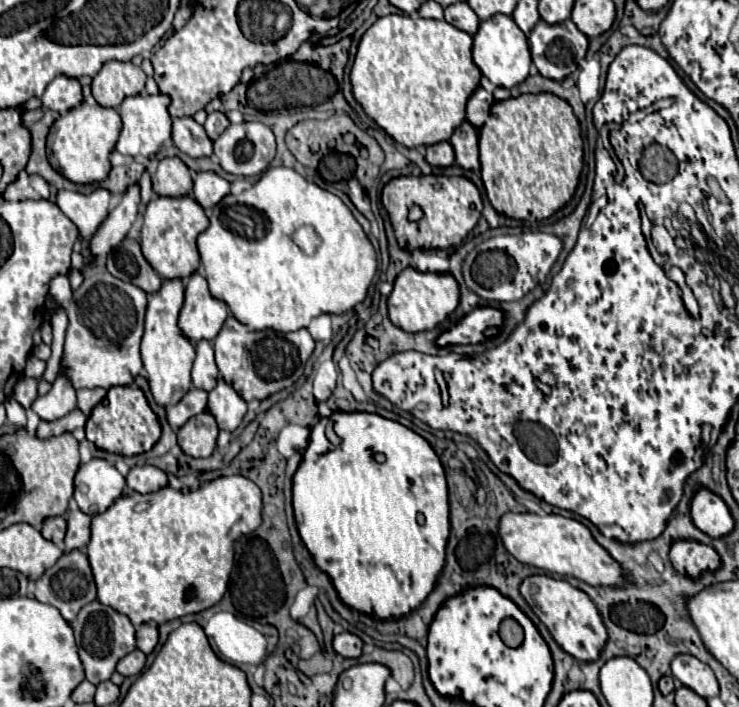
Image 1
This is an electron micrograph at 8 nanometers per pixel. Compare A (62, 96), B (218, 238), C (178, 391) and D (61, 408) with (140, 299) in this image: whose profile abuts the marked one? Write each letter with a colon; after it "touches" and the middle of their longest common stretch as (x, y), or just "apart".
A: apart
B: apart
C: touches (142, 334)
D: touches (68, 377)

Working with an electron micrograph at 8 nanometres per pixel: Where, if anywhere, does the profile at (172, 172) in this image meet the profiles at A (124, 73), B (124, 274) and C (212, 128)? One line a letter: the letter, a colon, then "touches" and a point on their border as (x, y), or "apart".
A: apart
B: apart
C: apart

